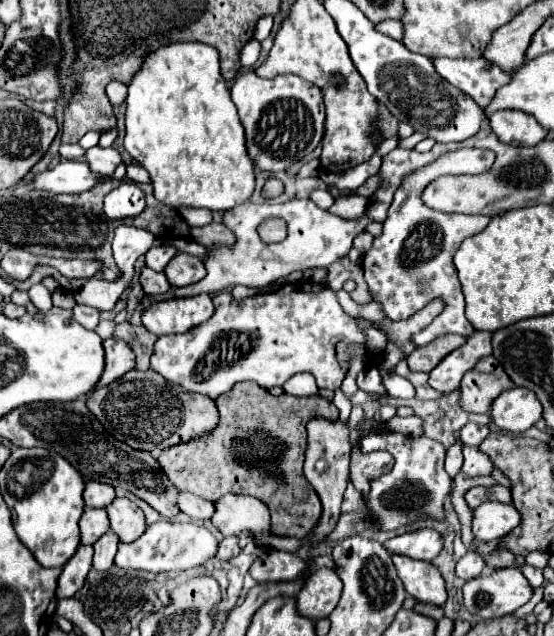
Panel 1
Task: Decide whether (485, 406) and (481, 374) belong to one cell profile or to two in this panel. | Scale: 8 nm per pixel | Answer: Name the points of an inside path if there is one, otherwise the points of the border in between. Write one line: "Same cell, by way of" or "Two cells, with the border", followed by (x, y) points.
Same cell, by way of (485, 390)

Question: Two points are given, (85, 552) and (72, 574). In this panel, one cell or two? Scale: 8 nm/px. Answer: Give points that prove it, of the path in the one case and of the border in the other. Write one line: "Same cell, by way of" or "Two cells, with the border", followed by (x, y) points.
Same cell, by way of (75, 562)

